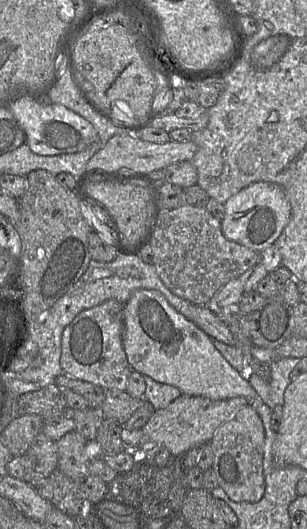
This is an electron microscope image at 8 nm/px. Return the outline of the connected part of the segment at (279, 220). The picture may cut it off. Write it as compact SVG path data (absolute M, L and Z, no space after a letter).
M256 182L243 188L224 203L224 208L225 215L221 221L224 236L230 241L246 246L257 252L261 252L274 244L288 224L291 216L291 206L283 188L277 184L268 182Z

